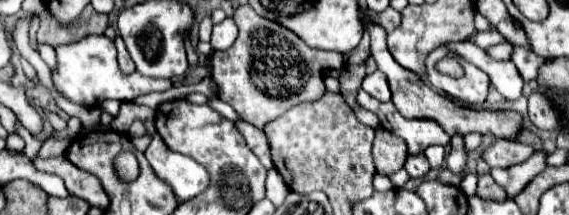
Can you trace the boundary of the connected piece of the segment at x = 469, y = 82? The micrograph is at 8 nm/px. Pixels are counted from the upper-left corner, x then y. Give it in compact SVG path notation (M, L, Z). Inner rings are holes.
M445 46L435 48L435 52L431 52L427 56L427 60L433 62L431 68L427 68L427 78L431 82L433 88L437 88L439 92L451 96L453 100L459 100L467 106L479 106L481 102L485 102L487 98L487 90L489 90L489 76L485 76L485 72L481 72L477 66L469 64L463 58L457 58L459 64L463 66L465 74L463 78L449 78L443 76L435 70L435 62L441 60L443 56L451 56L451 52Z

